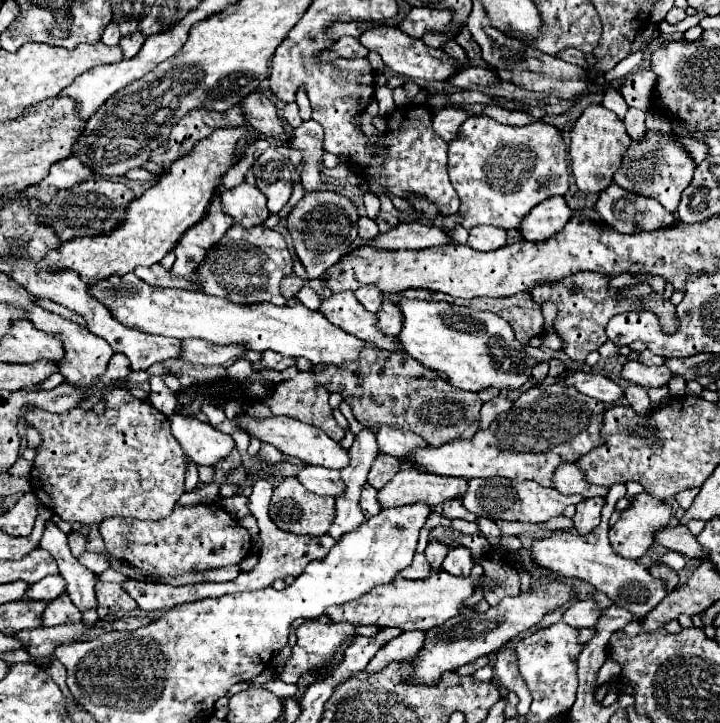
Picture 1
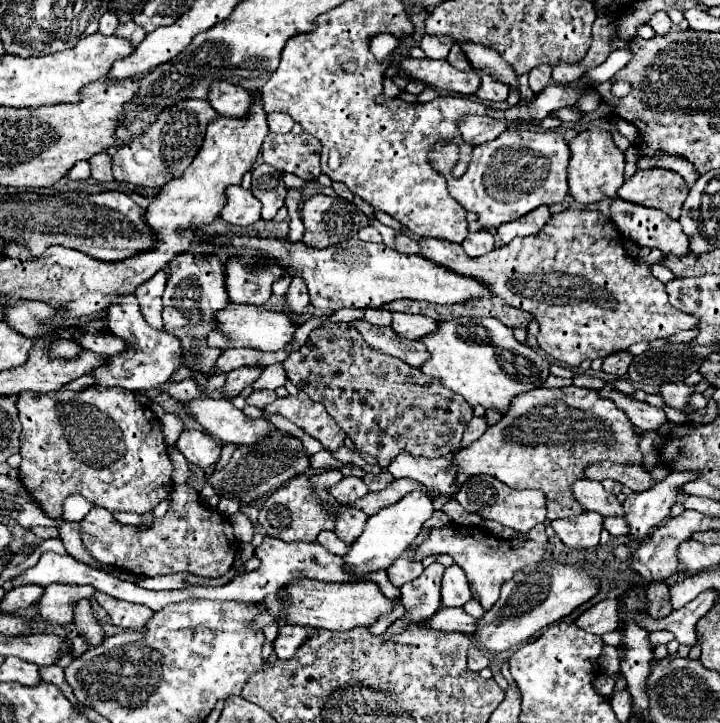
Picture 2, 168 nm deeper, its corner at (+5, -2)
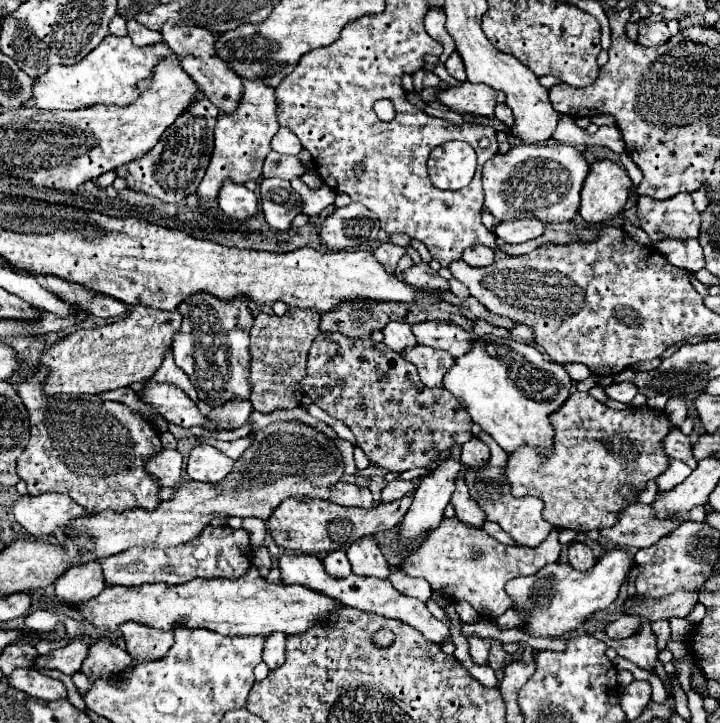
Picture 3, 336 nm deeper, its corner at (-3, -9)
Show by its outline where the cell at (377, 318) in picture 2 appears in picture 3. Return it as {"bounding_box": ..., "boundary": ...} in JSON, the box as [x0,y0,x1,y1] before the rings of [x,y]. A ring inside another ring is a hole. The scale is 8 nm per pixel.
{"bounding_box":[382,322,418,354],"boundary":[[[390,322],[382,332],[384,332],[384,344],[388,348],[392,348],[394,352],[398,352],[398,354],[402,354],[406,348],[418,346],[416,336],[412,334],[412,326],[410,324]]]}

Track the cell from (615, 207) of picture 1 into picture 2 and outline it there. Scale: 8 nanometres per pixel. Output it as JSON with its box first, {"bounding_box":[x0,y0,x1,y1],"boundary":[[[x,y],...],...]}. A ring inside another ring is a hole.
{"bounding_box":[610,199,690,255],"boundary":[[[612,199],[610,201],[610,219],[614,221],[616,229],[620,231],[620,235],[632,239],[636,245],[640,247],[656,247],[662,253],[674,253],[674,255],[684,255],[690,253],[688,249],[688,237],[684,235],[684,231],[680,229],[680,223],[670,219],[664,211],[660,209],[652,209],[652,207],[644,207],[644,205],[636,205],[630,203],[626,199]]]}

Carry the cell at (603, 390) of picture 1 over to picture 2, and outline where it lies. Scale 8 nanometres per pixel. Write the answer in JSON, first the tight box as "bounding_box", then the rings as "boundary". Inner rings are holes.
{"bounding_box":[598,383,668,431],"boundary":[[[606,383],[598,391],[598,395],[618,403],[618,407],[624,409],[624,413],[628,413],[628,419],[634,423],[634,427],[638,431],[650,431],[650,429],[658,431],[660,425],[664,425],[668,421],[662,407],[654,407],[654,405],[650,405],[646,401],[638,401],[638,399],[634,399],[630,395],[624,395],[610,383]]]}

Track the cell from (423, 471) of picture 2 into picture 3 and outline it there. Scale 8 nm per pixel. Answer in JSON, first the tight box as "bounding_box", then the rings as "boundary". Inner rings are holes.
{"bounding_box":[452,468,486,528],"boundary":[[[462,468],[458,480],[456,480],[456,490],[452,494],[452,504],[454,504],[454,510],[456,510],[456,518],[460,522],[464,522],[466,526],[472,526],[472,528],[482,528],[484,522],[486,522],[486,514],[484,510],[472,500],[470,492],[468,492],[468,486],[464,482],[464,472],[468,468]]]}

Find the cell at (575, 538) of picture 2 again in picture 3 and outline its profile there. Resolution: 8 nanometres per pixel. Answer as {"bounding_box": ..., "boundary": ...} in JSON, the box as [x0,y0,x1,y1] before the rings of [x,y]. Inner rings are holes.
{"bounding_box":[568,542,596,570],"boundary":[[[576,542],[572,546],[568,546],[568,564],[574,568],[574,570],[588,570],[596,564],[596,558],[592,554],[592,548],[582,544],[582,542]]]}

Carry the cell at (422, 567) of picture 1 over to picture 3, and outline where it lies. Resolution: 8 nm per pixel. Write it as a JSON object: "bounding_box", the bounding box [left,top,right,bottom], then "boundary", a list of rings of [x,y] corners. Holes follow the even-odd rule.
{"bounding_box":[388,568,432,602],"boundary":[[[392,568],[388,580],[390,580],[392,586],[394,586],[400,594],[404,594],[404,596],[414,596],[414,598],[418,598],[418,600],[422,600],[422,602],[426,602],[426,600],[432,596],[432,588],[428,586],[426,580],[412,578],[412,576],[404,576],[404,574],[400,574],[400,570],[396,570],[396,568]]]}

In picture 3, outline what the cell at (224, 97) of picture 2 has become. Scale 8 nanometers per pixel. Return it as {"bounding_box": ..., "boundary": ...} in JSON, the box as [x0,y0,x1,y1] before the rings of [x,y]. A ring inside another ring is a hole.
{"bounding_box":[160,22,242,112],"boundary":[[[164,22],[160,28],[160,34],[162,34],[164,42],[172,48],[176,58],[180,60],[180,66],[200,86],[204,96],[220,110],[234,112],[236,104],[240,102],[240,96],[242,96],[242,80],[228,68],[228,64],[224,64],[224,60],[220,60],[216,56],[216,48],[214,48],[216,36],[198,26],[186,26],[186,24],[174,24],[174,22]]]}

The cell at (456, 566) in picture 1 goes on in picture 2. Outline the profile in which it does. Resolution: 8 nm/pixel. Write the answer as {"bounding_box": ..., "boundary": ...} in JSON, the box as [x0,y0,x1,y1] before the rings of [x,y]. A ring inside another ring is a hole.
{"bounding_box":[442,563,472,607],"boundary":[[[456,563],[446,567],[442,577],[442,605],[462,607],[470,599],[472,599],[472,593],[464,571]]]}

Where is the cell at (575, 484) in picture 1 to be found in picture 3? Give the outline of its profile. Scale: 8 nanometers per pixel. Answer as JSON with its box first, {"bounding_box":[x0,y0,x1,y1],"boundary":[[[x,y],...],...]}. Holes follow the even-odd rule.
{"bounding_box":[600,504,684,548],"boundary":[[[632,504],[620,512],[620,520],[616,526],[608,530],[600,530],[600,536],[618,544],[618,546],[634,546],[634,548],[648,548],[656,544],[660,538],[672,534],[684,518],[672,514],[668,518],[658,518],[652,506],[646,504]]]}

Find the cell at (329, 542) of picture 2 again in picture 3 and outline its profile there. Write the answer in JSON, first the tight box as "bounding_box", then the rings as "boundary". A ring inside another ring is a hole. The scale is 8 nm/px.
{"bounding_box":[324,550,350,578],"boundary":[[[342,550],[330,552],[324,558],[324,568],[326,568],[328,576],[332,576],[332,578],[346,578],[350,574],[350,564],[348,564],[346,552],[342,552]]]}

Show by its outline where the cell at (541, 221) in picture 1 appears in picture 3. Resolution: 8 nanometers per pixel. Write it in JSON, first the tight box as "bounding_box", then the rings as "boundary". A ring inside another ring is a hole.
{"bounding_box":[494,220,544,244],"boundary":[[[508,220],[494,226],[494,234],[508,244],[522,244],[538,238],[544,232],[544,222],[540,220]]]}

